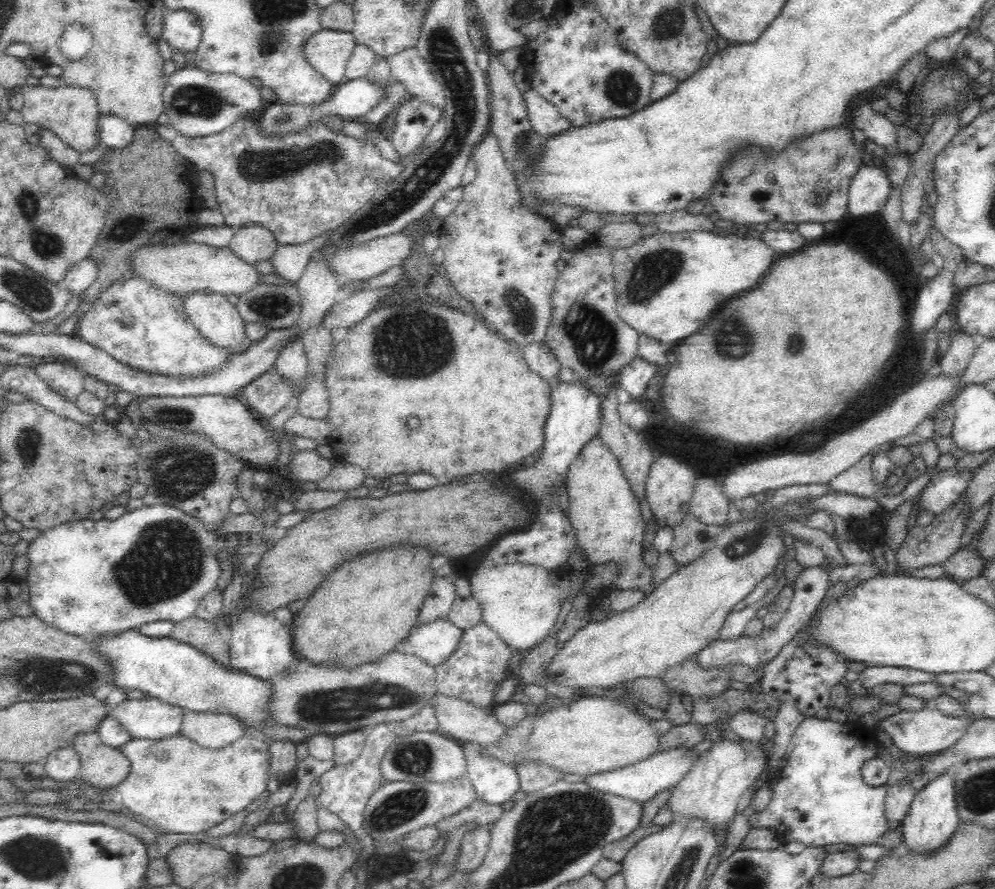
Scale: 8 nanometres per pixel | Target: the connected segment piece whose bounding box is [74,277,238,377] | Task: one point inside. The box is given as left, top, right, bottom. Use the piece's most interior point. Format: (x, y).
(144, 327)

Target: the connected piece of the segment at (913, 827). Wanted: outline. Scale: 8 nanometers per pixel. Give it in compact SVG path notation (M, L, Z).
M953 770L945 771L945 774L932 778L914 795L910 809L902 820L902 843L915 852L934 852L950 840L960 822L956 805L956 774Z

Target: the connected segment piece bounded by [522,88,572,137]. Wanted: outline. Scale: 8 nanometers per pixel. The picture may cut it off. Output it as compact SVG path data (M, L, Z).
M530 88L522 92L522 97L526 107L526 117L536 133L548 137L566 132L572 127L570 121L560 115L556 106L540 96L534 89Z

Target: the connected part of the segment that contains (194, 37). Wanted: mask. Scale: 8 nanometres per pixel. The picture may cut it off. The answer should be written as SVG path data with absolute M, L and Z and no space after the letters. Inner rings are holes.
M185 10L165 13L162 36L174 51L195 52L201 32L201 23L194 13Z

